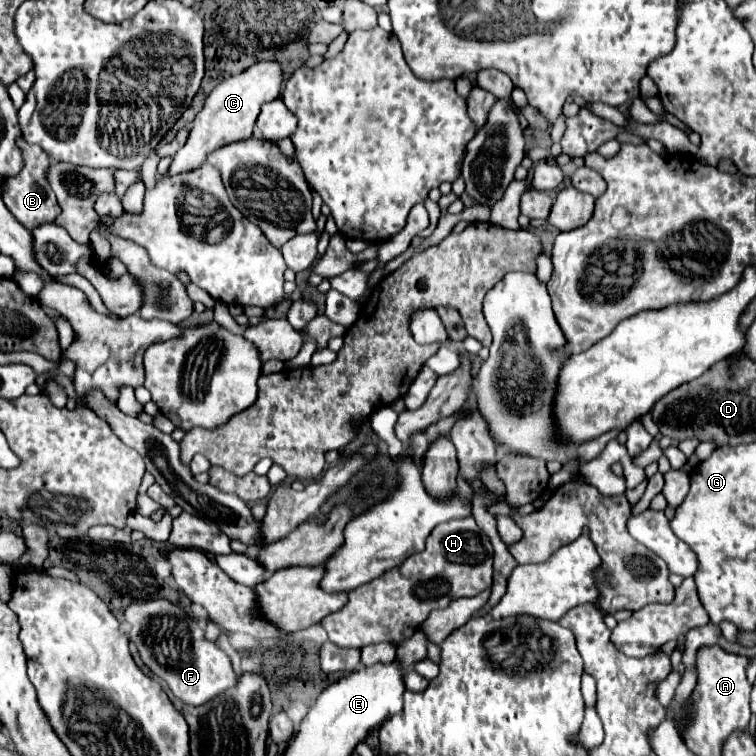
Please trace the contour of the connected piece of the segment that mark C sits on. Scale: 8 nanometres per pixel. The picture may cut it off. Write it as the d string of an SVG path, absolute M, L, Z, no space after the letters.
M277 62L253 64L245 72L231 76L223 80L221 84L217 84L213 92L207 96L203 110L195 116L191 130L189 130L189 138L185 146L173 156L173 162L165 176L175 176L175 174L197 170L199 166L205 164L205 158L219 146L227 146L235 140L251 138L261 106L279 96L279 86L281 86L281 66Z

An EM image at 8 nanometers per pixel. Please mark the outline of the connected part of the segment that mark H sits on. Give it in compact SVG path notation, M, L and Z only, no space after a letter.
M461 518L437 526L423 552L411 554L393 570L387 570L369 584L363 584L347 594L347 606L321 620L329 640L337 646L363 648L375 642L401 644L421 626L435 608L445 608L453 598L477 596L491 588L493 548L487 534L475 520Z

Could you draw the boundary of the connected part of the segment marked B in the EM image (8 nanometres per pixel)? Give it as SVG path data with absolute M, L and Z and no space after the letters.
M21 142L21 150L23 150L25 166L17 176L5 178L5 182L1 186L1 194L3 194L3 202L9 208L9 212L19 222L23 222L27 230L33 230L33 226L53 222L61 210L59 210L57 198L55 198L55 194L49 186L49 180L47 180L47 172L49 172L51 162L49 162L49 156L45 154L45 150L41 150L41 146L37 146L37 144L27 144L27 142Z

